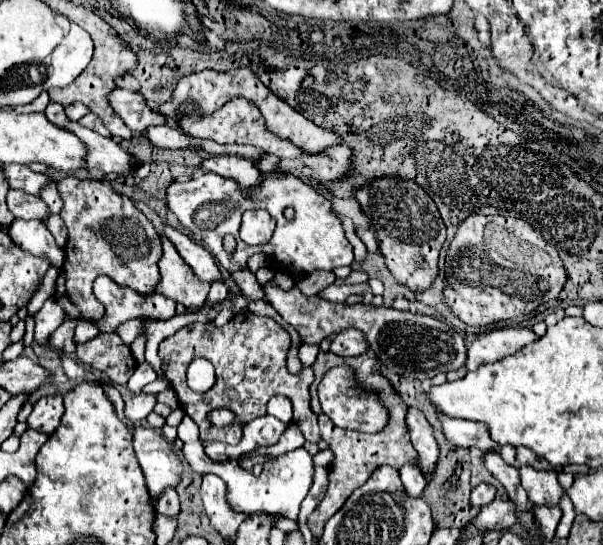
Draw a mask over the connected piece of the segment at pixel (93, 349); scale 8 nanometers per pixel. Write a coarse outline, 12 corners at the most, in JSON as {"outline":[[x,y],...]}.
{"outline":[[116,334],[78,344],[82,364],[114,384],[136,368],[130,348]]}

